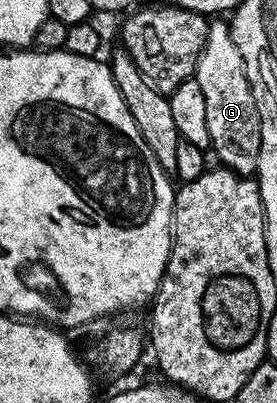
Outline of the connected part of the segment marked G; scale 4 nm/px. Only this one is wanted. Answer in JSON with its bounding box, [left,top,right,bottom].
[195,22,261,176]

